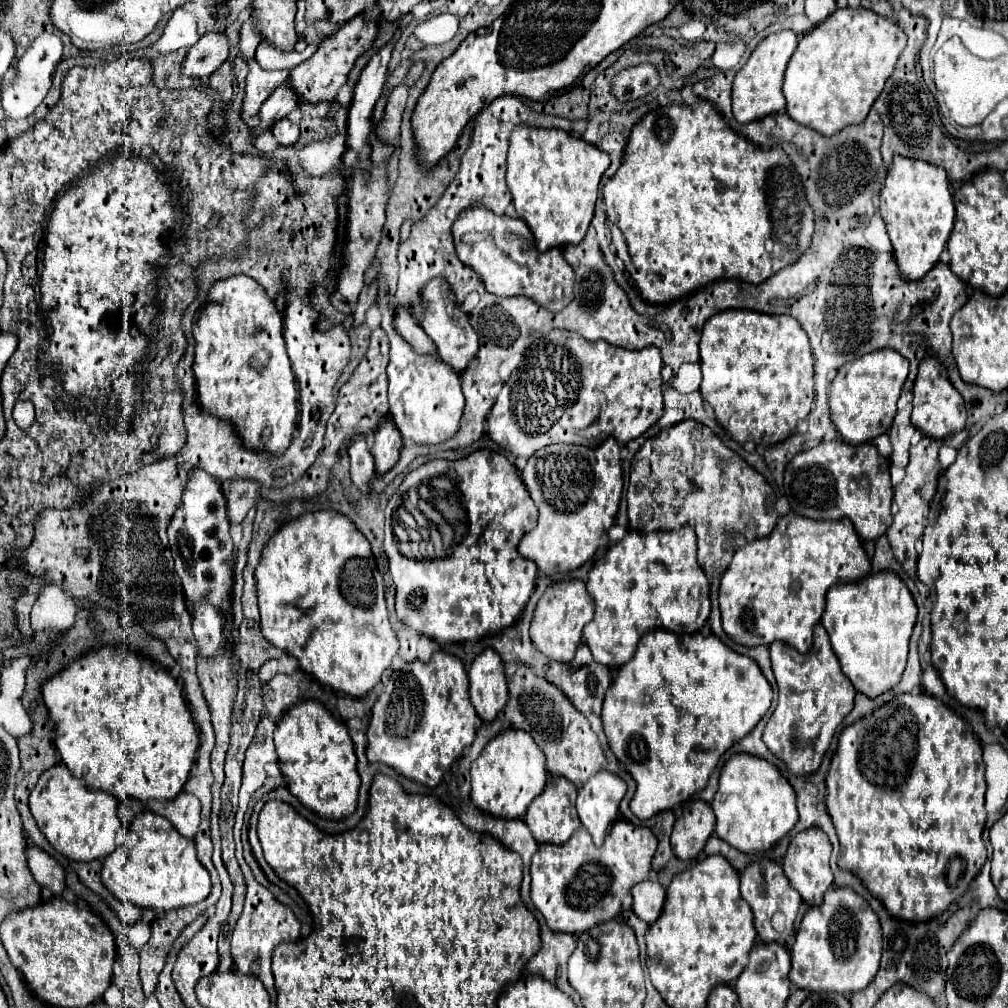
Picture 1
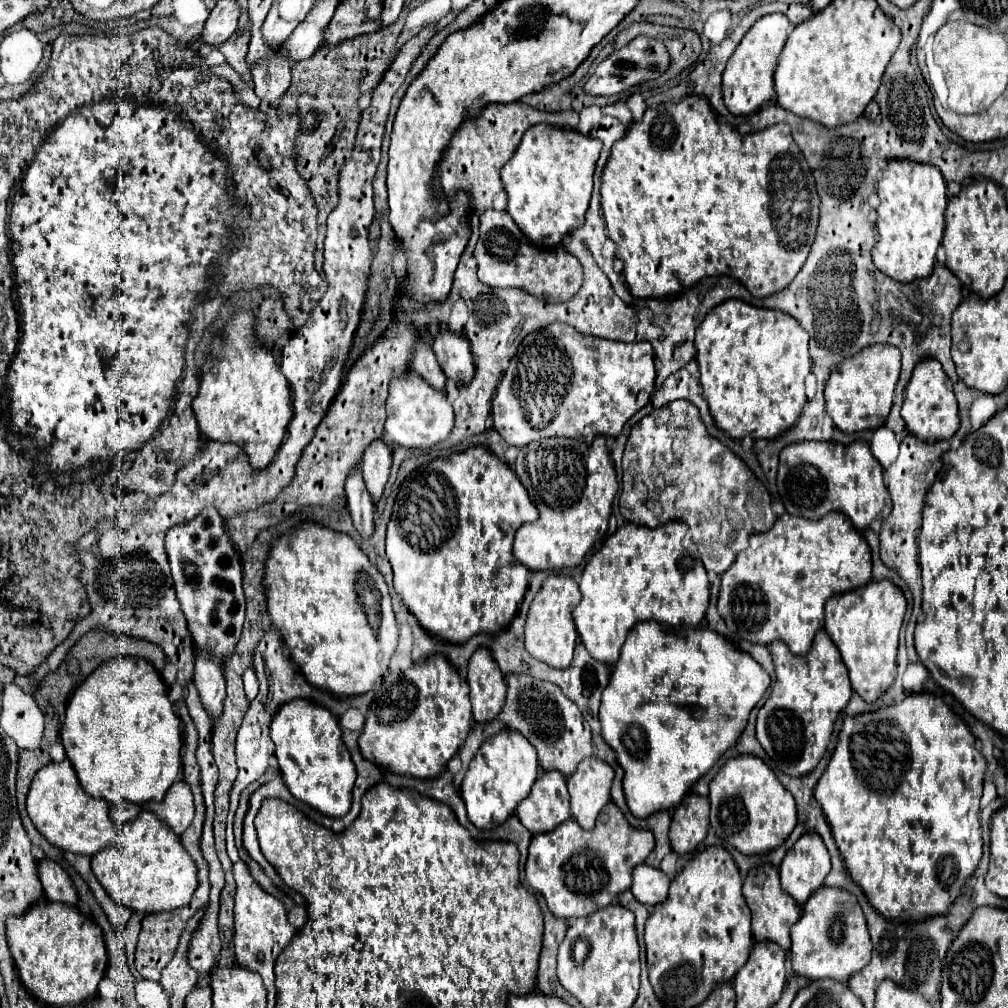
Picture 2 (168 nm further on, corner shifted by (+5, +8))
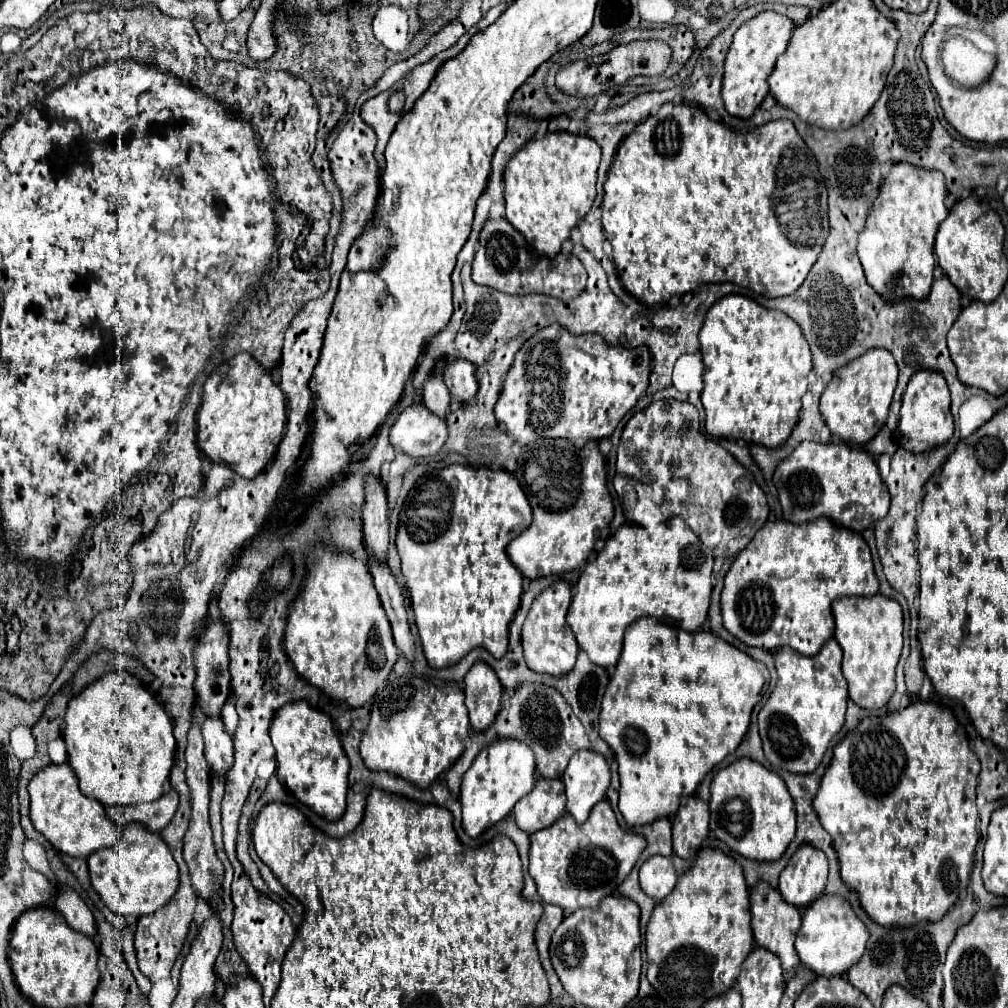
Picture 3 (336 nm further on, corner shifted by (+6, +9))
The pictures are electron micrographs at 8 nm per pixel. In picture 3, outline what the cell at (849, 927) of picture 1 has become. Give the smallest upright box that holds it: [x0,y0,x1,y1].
[795,895,869,977]

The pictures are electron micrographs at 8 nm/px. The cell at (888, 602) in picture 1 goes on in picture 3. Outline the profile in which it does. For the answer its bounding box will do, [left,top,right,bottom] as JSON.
[833,595,903,709]

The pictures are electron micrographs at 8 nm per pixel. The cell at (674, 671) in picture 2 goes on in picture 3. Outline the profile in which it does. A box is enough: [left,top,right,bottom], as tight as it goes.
[599,619,769,825]

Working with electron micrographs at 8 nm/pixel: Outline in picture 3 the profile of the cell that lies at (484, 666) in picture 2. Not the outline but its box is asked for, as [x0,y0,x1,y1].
[463,663,503,731]

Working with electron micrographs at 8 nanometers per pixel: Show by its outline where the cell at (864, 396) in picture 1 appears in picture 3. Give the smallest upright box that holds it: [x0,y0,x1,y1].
[821,349,897,443]

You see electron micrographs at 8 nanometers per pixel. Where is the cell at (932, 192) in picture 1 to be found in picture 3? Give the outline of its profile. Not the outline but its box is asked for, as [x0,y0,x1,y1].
[857,163,949,299]

